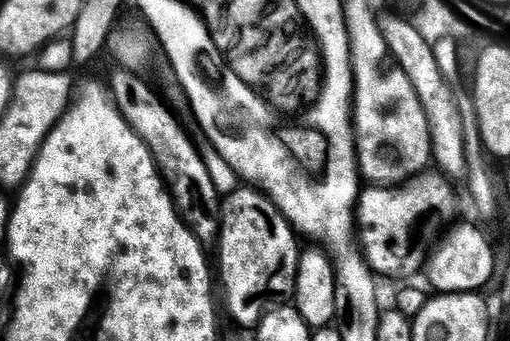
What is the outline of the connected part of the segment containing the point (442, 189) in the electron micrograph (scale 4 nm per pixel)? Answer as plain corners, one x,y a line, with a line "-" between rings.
439,174
428,175
418,176
407,186
368,186
361,191
354,211
354,228
358,233
358,247
373,273
383,277
402,271
416,248
424,219
451,202
453,185

